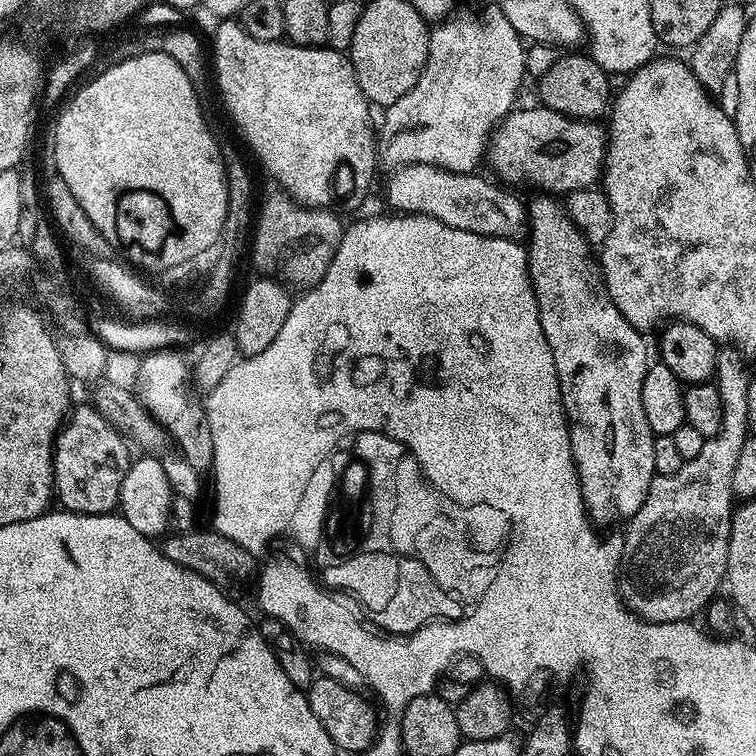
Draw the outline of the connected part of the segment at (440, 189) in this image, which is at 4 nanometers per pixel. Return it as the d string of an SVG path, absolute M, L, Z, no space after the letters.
M405 164L395 169L391 175L384 188L384 196L393 213L433 216L446 226L470 230L470 234L509 238L525 235L525 201L511 196L507 187L483 180L480 174L445 172L444 169L429 164Z

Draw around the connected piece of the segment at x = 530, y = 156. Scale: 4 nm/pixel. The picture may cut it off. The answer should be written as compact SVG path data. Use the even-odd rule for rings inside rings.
M517 106L492 133L486 164L501 176L499 179L505 185L524 184L529 180L544 194L595 188L601 183L604 159L608 156L608 138L605 129L598 125L596 120L573 120L553 108Z

